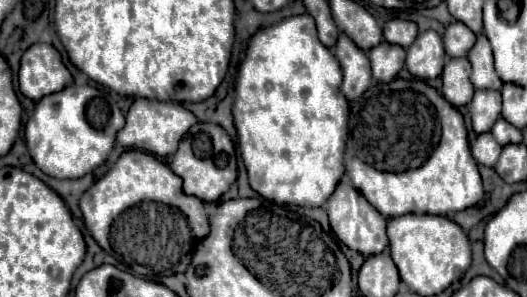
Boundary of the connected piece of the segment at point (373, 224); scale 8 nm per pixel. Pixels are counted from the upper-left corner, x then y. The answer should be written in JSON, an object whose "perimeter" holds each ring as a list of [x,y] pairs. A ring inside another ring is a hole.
{"perimeter":[[[341,182],[333,196],[325,202],[325,212],[329,214],[329,224],[331,224],[331,230],[337,234],[337,238],[349,246],[351,250],[363,254],[365,258],[367,256],[375,256],[375,254],[381,254],[389,240],[387,240],[387,234],[385,234],[385,228],[387,228],[387,218],[381,216],[365,198],[363,194],[359,194],[359,190],[355,190],[349,182]]]}

